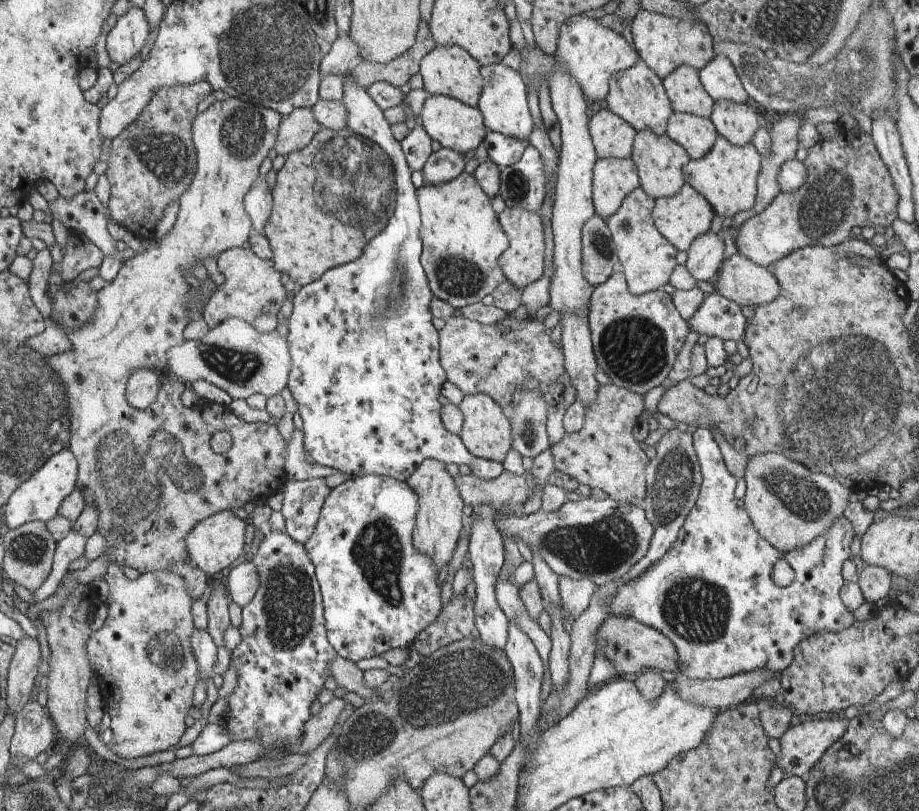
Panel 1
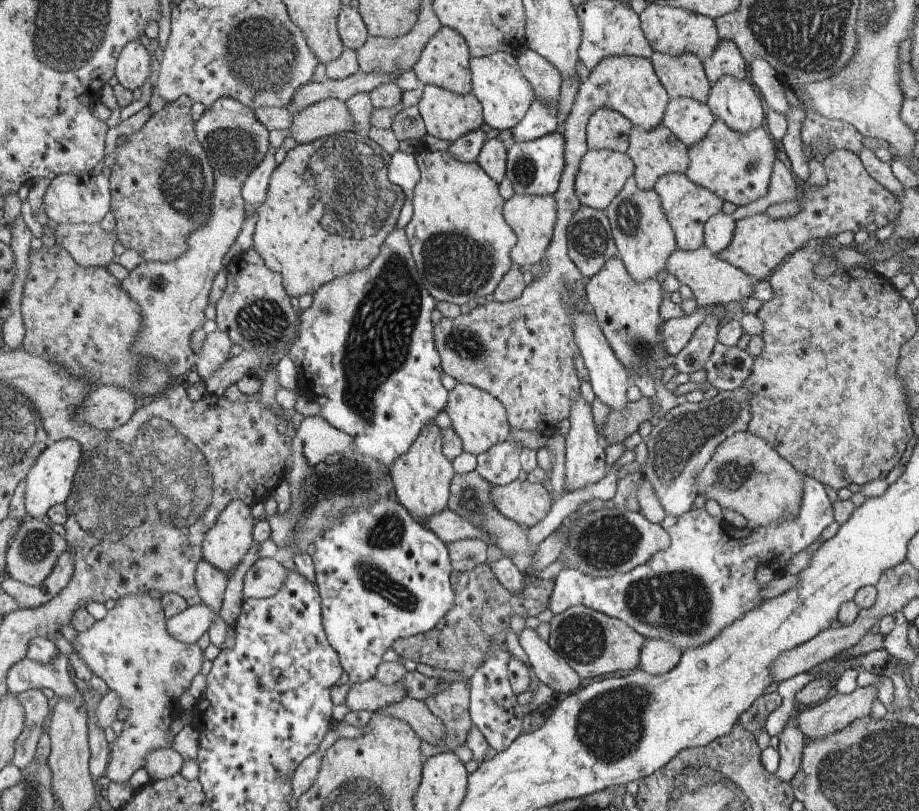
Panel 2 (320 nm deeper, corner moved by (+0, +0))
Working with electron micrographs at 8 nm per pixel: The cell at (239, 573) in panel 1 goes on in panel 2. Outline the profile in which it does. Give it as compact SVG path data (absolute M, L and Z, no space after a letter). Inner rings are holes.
M272 557L257 559L242 580L243 596L264 599L272 597L286 579L287 570Z

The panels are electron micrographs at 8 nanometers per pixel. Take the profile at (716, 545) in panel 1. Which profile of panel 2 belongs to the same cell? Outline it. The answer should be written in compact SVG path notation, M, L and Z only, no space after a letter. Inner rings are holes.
M803 475L802 495L799 501L798 514L781 519L777 524L769 523L765 527L755 526L747 536L729 536L721 523L714 520L704 509L684 512L679 517L666 515L662 524L670 535L670 545L658 551L645 564L637 565L629 572L615 573L608 577L592 577L580 570L564 568L558 572L550 592L547 608L553 615L575 605L583 605L608 617L615 617L628 627L643 635L643 638L660 638L677 645L680 652L701 646L715 638L716 634L731 621L740 617L745 611L755 608L763 600L759 596L760 588L767 581L781 576L784 565L800 550L817 540L821 530L830 524L832 503L825 495L823 485L809 475Z

